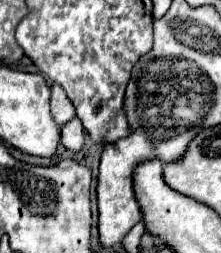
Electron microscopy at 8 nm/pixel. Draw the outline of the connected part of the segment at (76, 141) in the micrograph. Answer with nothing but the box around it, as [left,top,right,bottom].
[62,119,84,151]

